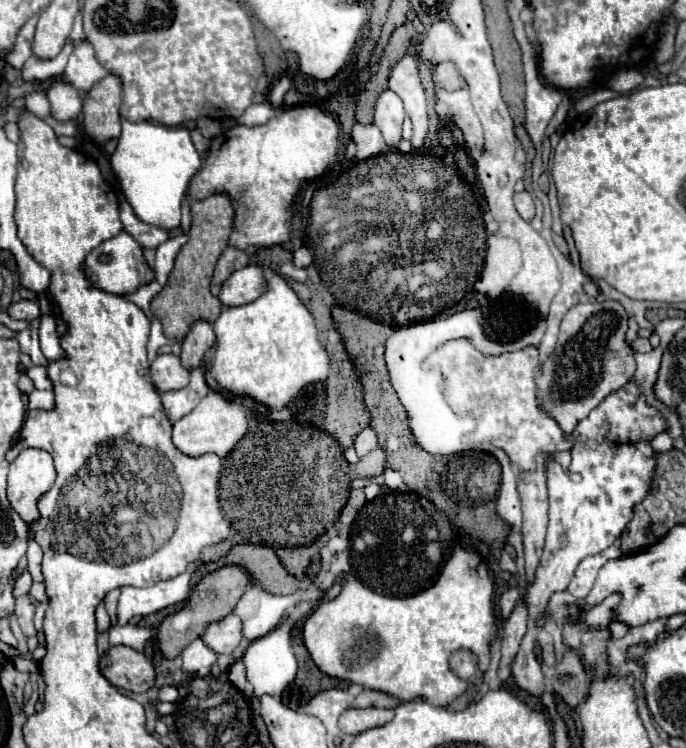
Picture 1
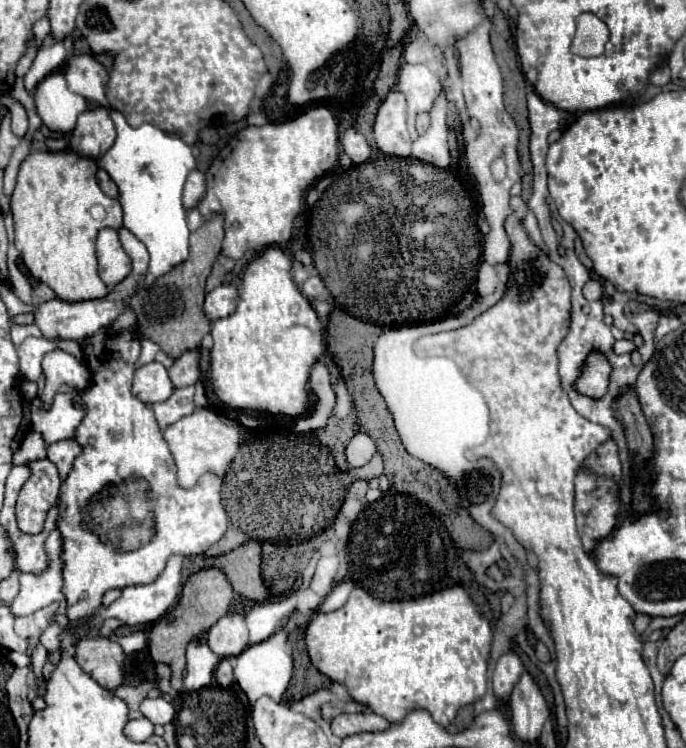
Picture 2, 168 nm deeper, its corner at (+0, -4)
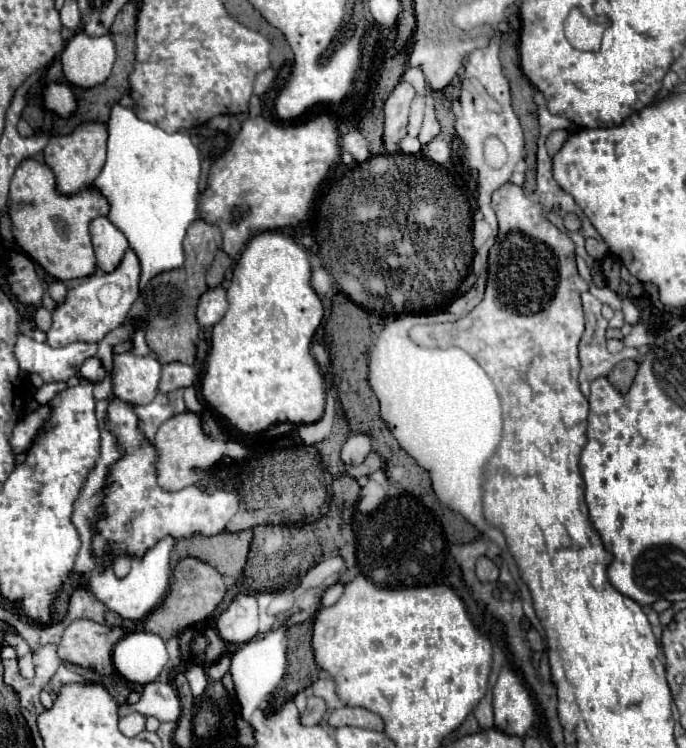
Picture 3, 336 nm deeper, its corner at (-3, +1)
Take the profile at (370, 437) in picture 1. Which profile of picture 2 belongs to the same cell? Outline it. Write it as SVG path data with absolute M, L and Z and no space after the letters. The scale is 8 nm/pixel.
M358 432L346 448L346 460L350 466L358 468L358 466L364 466L366 462L370 462L374 452L376 452L374 440L370 440L370 436L366 436L364 432Z

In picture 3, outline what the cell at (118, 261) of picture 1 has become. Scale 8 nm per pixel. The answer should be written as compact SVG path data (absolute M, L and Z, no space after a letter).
M107 217L93 219L89 223L89 235L97 257L97 267L103 271L113 271L129 247L125 235Z

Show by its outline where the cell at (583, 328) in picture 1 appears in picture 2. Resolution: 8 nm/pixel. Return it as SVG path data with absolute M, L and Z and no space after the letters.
M592 350L582 364L582 372L574 382L574 390L582 396L600 400L608 392L612 370L614 370L612 362L602 352Z

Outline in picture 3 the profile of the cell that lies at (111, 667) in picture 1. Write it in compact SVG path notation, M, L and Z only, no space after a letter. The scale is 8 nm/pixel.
M79 619L65 629L63 639L57 645L57 655L63 663L93 669L99 675L111 675L115 671L111 653L121 637L121 627L109 627L89 619Z

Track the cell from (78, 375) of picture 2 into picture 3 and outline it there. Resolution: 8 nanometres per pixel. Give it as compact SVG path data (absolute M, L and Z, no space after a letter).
M43 405L43 407L39 407L35 413L31 413L31 415L27 415L25 419L21 419L19 423L17 423L17 427L13 429L13 435L11 435L11 439L9 439L9 445L13 447L13 453L17 455L17 453L23 453L29 445L31 445L31 441L35 439L35 435L37 435L37 431L43 427L43 423L47 421L47 415L49 415L49 409Z

